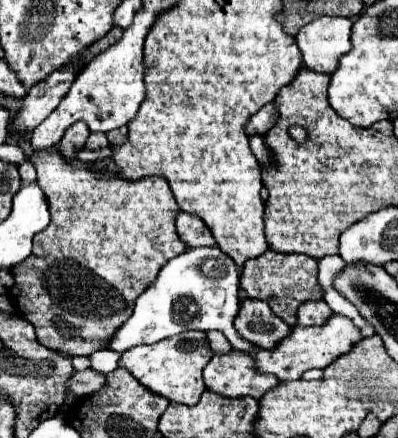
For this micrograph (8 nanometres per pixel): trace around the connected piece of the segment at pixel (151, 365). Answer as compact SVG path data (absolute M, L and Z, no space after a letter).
M188 330L174 338L164 338L158 344L150 346L134 346L126 352L122 352L118 366L126 368L142 386L146 386L150 392L168 398L170 402L194 406L200 398L200 394L206 390L202 380L202 368L206 362L210 362L212 350L206 342L204 332Z

